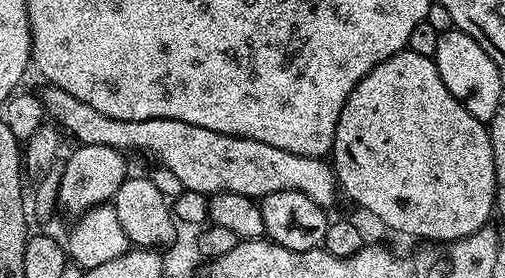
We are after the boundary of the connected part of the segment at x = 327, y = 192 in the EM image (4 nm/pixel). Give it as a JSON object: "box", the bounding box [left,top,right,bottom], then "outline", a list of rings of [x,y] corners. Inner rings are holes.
{"box":[40,86,340,210],"outline":[[[53,86],[43,89],[40,99],[46,108],[47,117],[57,121],[63,133],[71,132],[78,139],[79,145],[112,146],[112,150],[123,154],[143,152],[156,163],[163,164],[182,183],[181,187],[188,191],[205,194],[231,192],[261,198],[292,190],[308,194],[308,198],[312,198],[316,206],[327,210],[333,209],[334,199],[340,196],[338,178],[325,159],[276,150],[276,146],[268,146],[268,142],[256,142],[252,138],[204,130],[204,126],[192,126],[192,122],[176,122],[164,118],[132,122],[108,118],[106,114],[100,114],[100,110],[92,110],[92,106],[80,102],[80,98],[72,98],[72,94],[64,90]]]}

